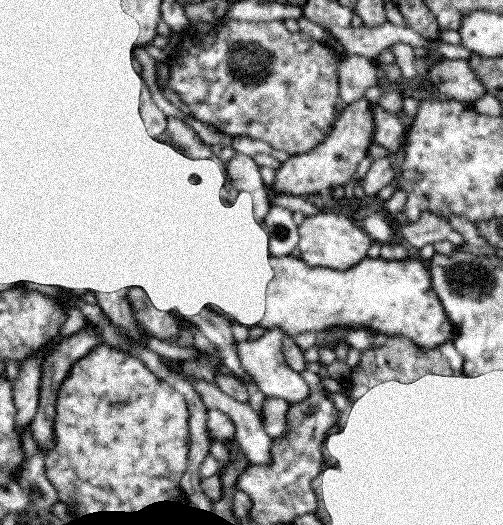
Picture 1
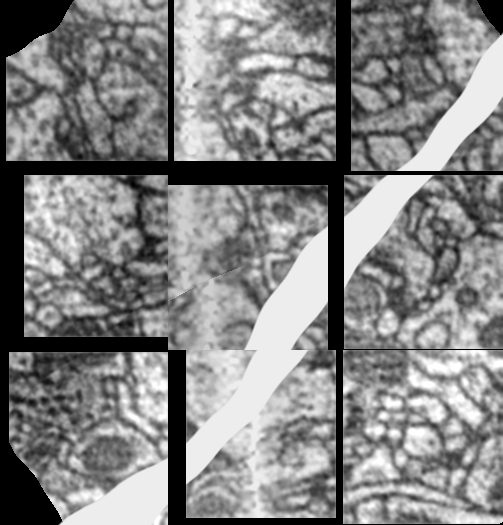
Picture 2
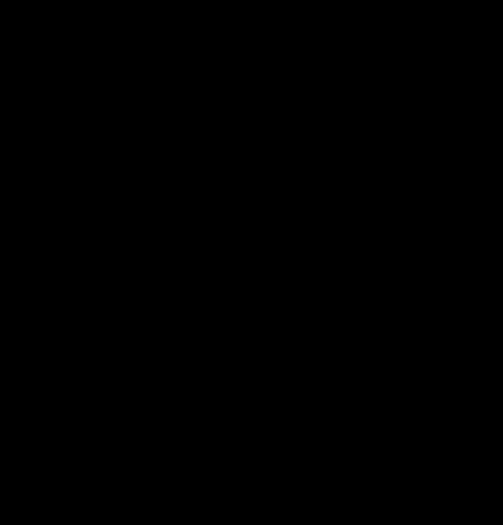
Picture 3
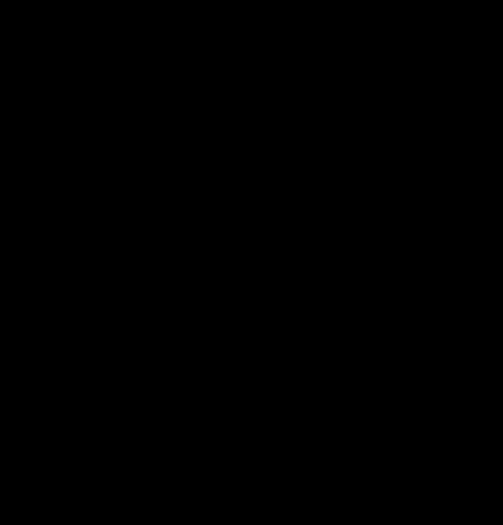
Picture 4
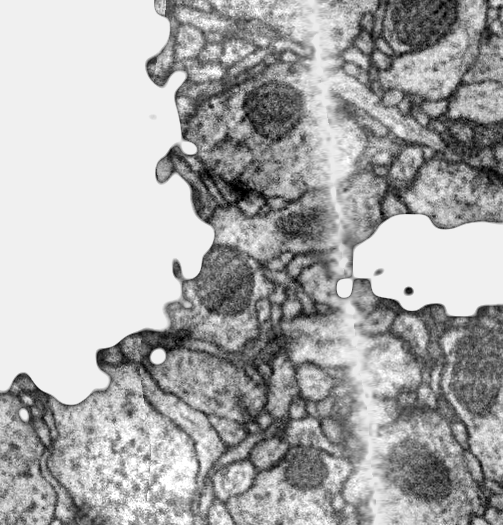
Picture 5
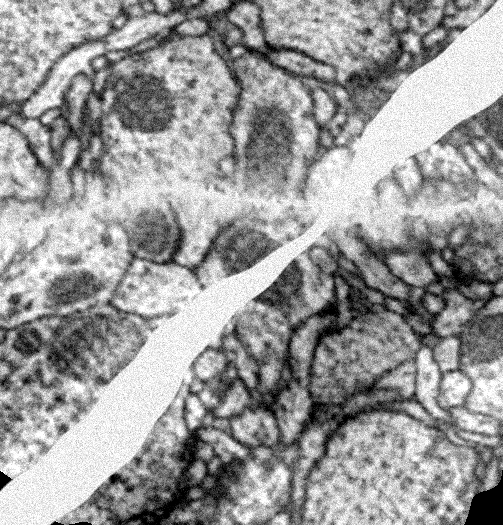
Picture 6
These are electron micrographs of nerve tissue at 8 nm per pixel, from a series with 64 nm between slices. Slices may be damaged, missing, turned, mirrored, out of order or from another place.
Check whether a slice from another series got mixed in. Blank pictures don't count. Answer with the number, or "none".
2

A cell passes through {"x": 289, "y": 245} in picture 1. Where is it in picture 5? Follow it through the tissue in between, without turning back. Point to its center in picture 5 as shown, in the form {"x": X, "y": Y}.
{"x": 291, "y": 307}

